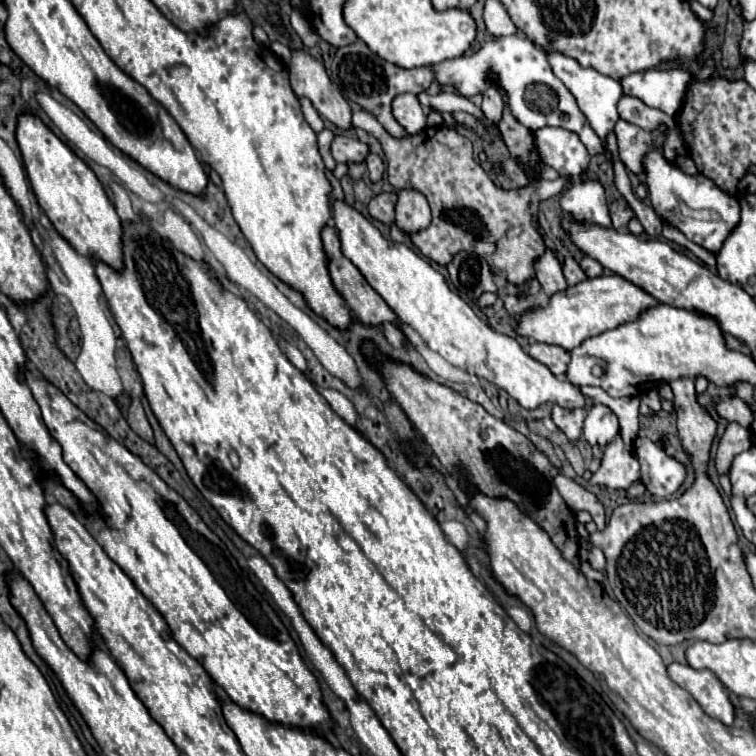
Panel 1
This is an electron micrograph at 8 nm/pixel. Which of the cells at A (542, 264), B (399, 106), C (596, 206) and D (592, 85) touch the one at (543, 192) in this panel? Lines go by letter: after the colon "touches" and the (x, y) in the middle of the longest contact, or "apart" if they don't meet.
A: touches (535, 260)
B: touches (417, 132)
C: touches (567, 186)
D: apart

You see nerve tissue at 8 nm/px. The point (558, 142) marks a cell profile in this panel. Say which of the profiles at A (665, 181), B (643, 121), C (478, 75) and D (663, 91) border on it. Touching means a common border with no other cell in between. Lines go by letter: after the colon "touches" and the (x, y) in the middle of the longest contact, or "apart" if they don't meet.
A: apart
B: apart
C: touches (569, 131)
D: apart

